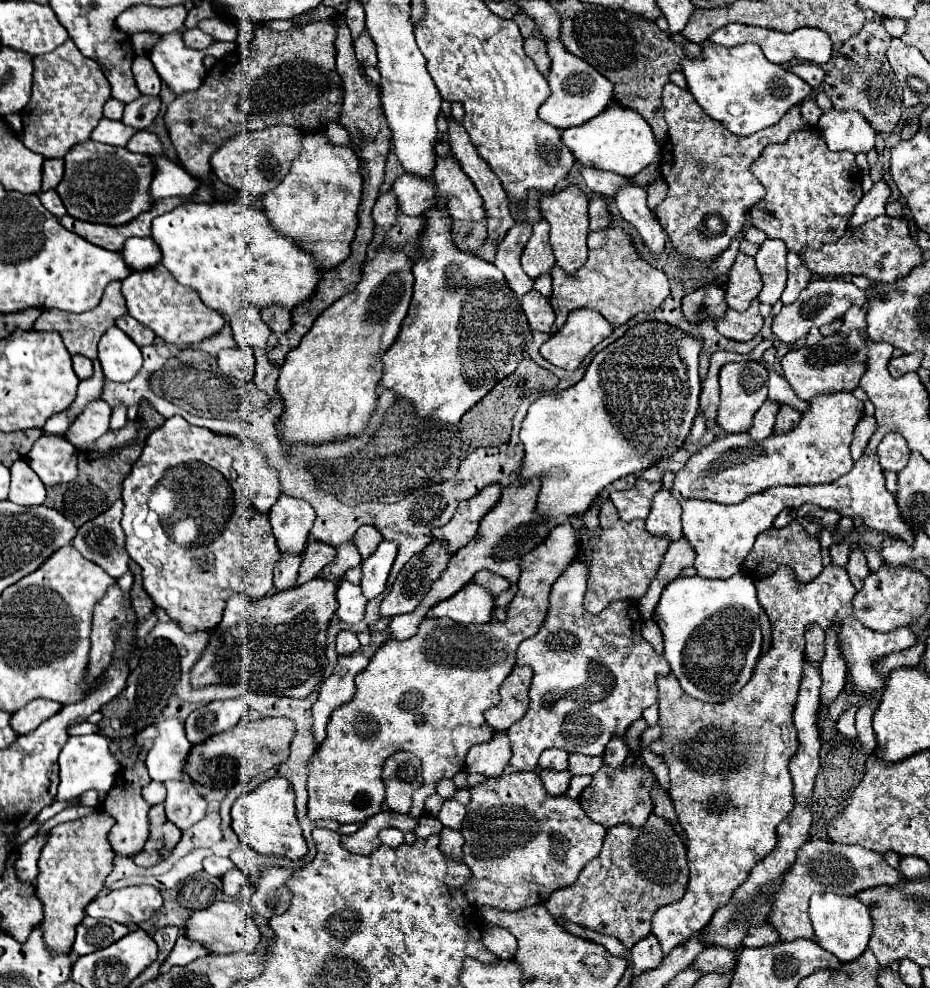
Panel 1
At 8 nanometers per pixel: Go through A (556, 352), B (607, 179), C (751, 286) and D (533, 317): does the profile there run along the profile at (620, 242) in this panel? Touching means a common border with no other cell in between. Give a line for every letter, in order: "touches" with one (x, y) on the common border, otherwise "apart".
A: touches (587, 308)
B: apart
C: apart
D: touches (553, 311)

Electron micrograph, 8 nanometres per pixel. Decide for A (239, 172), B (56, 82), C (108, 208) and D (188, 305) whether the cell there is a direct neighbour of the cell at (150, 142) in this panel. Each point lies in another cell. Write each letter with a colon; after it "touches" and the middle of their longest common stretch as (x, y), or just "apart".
A: apart
B: apart
C: touches (136, 152)
D: apart

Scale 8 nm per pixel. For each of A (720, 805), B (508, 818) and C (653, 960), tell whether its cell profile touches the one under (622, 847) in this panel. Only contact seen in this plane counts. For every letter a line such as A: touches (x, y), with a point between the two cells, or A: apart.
A: touches (681, 896)
B: touches (581, 869)
C: touches (639, 940)

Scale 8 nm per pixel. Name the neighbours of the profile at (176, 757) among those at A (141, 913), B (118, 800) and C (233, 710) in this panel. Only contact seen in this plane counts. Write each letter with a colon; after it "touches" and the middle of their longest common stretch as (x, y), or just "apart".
A: apart
B: touches (146, 766)
C: touches (185, 735)

